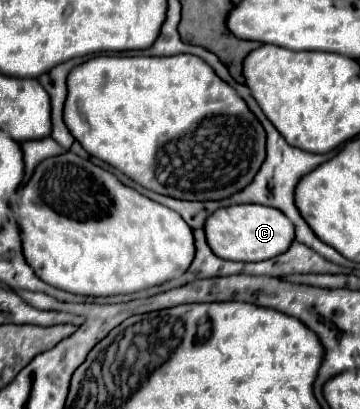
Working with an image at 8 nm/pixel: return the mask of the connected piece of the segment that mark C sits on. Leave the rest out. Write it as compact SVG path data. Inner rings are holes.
M230 205L216 209L204 223L206 241L214 255L226 261L260 261L286 251L294 241L294 225L278 209L264 205Z

